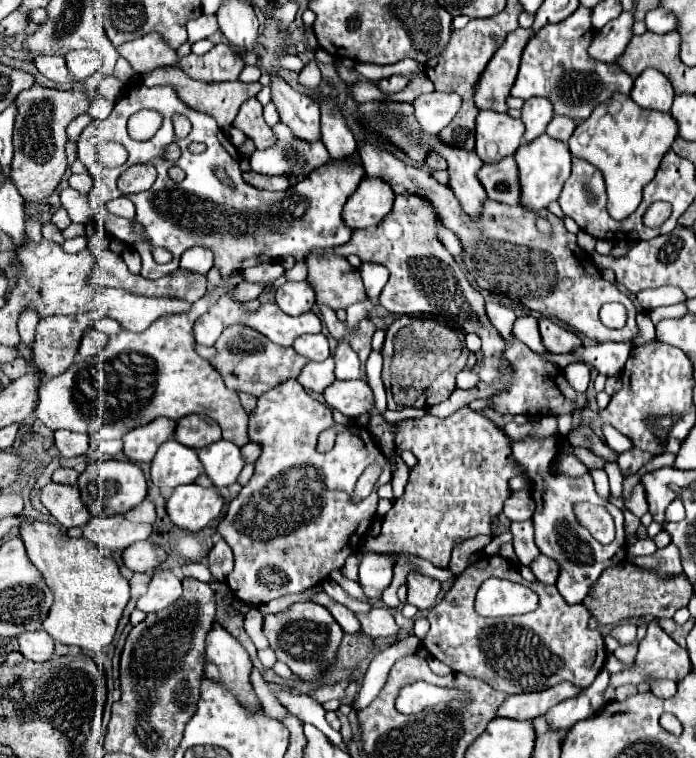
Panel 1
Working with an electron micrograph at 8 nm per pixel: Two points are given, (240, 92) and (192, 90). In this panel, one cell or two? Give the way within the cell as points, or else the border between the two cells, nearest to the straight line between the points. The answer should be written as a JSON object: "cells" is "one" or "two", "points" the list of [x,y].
{"cells":"one","points":[[217,94]]}

